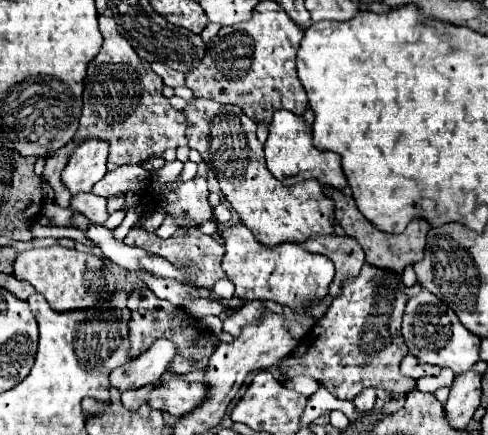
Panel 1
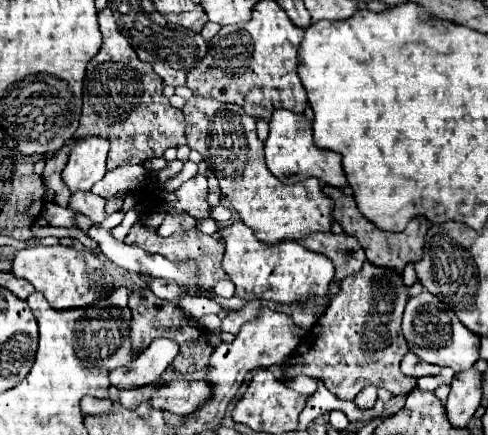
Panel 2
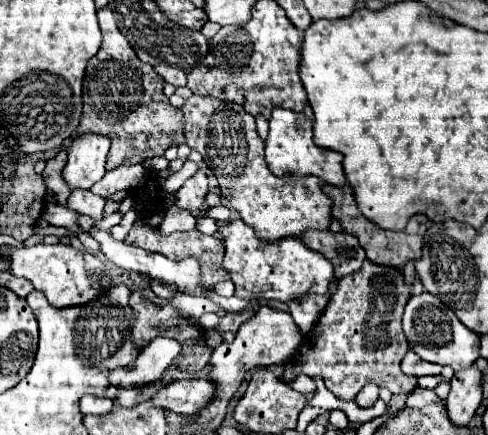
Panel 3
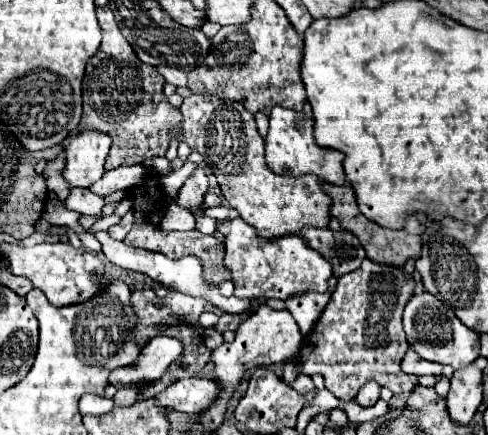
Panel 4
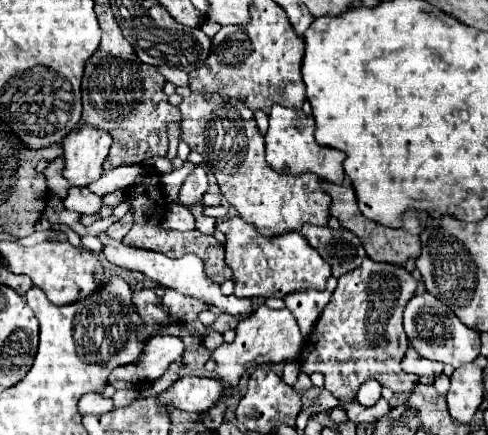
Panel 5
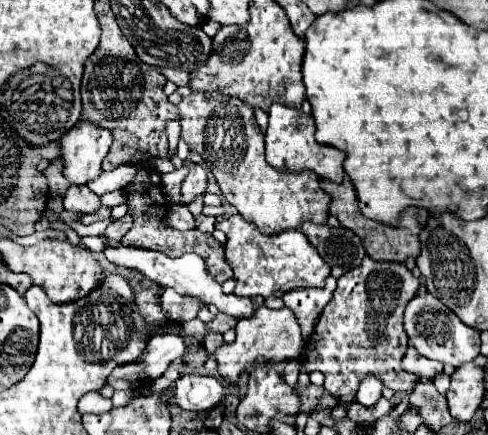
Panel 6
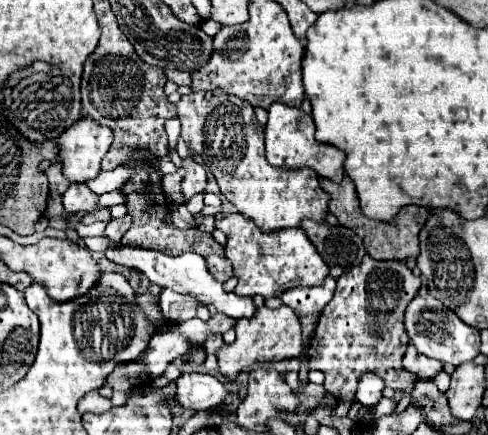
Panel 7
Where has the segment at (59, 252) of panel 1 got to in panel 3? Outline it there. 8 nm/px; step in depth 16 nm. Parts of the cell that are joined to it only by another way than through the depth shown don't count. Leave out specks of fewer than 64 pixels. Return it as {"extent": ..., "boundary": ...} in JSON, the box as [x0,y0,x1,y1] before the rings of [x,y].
{"extent":[2,244,112,308],"boundary":[[[36,244],[32,248],[18,248],[18,246],[2,246],[8,250],[10,258],[10,272],[14,276],[28,278],[36,290],[44,292],[48,302],[56,308],[86,304],[88,300],[94,300],[96,294],[106,292],[108,284],[112,284],[110,276],[104,276],[106,268],[104,262],[98,260],[94,254],[88,254],[84,250],[76,250],[70,244]]]}

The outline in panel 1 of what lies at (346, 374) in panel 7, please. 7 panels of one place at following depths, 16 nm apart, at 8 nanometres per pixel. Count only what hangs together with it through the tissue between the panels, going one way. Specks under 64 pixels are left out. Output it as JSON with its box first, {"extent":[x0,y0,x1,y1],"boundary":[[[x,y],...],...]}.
{"extent":[280,262,416,400],"boundary":[[[366,262],[356,278],[342,282],[342,292],[334,296],[328,312],[300,340],[296,352],[292,352],[294,356],[280,362],[282,374],[306,374],[322,382],[328,392],[340,400],[354,400],[366,386],[384,388],[394,394],[408,394],[414,390],[416,380],[400,372],[400,362],[408,354],[400,332],[408,296],[400,284],[402,278],[396,272]]]}

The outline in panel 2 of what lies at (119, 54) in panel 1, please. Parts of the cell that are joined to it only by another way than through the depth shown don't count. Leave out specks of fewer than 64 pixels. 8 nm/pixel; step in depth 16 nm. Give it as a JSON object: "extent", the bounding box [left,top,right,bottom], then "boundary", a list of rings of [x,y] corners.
{"extent":[76,8,187,170],"boundary":[[[110,8],[98,12],[100,32],[104,36],[100,52],[88,62],[84,78],[84,108],[80,122],[98,120],[100,126],[96,132],[76,132],[76,138],[98,134],[110,140],[108,152],[108,170],[114,170],[122,164],[142,164],[154,156],[162,156],[170,146],[187,144],[185,120],[180,110],[172,108],[168,98],[162,94],[164,82],[152,70],[150,64],[144,64],[128,40],[120,34]]]}

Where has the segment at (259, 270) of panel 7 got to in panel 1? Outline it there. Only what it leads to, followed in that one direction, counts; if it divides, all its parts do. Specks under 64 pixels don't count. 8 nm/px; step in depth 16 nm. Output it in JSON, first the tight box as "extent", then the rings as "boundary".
{"extent":[220,224,334,310],"boundary":[[[240,224],[220,228],[220,234],[226,244],[222,268],[236,286],[234,296],[242,300],[272,300],[302,310],[308,300],[322,298],[328,294],[328,286],[334,278],[334,264],[326,256],[312,254],[304,250],[304,246],[298,242],[264,246],[252,236],[248,228]]]}

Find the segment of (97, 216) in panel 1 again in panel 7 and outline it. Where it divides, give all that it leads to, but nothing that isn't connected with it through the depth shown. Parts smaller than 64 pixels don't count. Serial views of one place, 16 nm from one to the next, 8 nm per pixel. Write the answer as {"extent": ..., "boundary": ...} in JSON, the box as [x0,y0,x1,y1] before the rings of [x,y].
{"extent":[62,184,96,212],"boundary":[[[70,184],[68,190],[62,194],[62,204],[66,212],[92,212],[96,206],[96,194],[86,184]]]}

